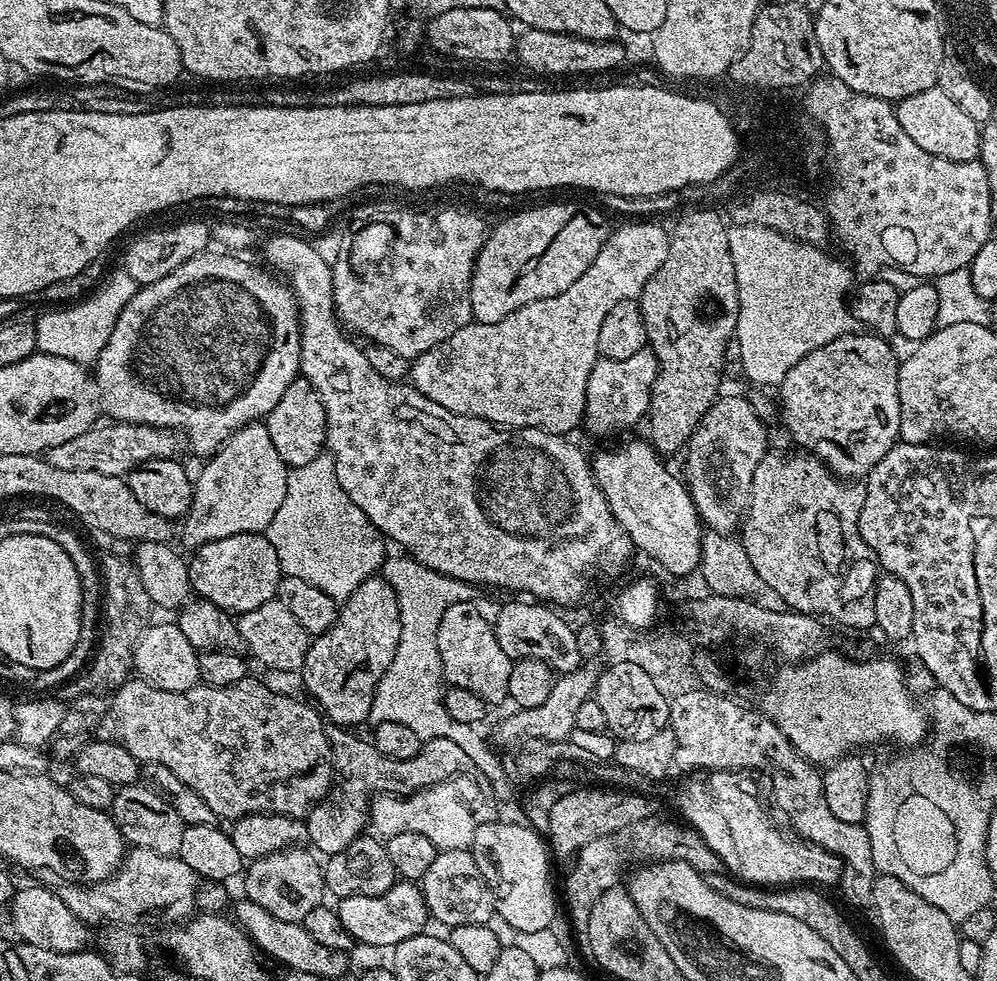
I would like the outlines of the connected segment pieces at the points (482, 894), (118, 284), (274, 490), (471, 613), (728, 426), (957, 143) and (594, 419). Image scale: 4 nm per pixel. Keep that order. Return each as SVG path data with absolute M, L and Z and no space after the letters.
M463 848L437 851L430 870L426 870L424 875L422 891L431 919L441 920L448 928L459 924L486 924L496 916L496 896L492 892L492 887L486 882L482 870L478 870L478 862L474 862L471 851Z
M123 267L106 275L100 288L92 296L68 307L62 314L44 314L35 319L36 349L51 356L70 358L85 366L95 363L112 332L118 314L126 302L138 291L138 285Z
M253 422L244 424L234 434L203 461L204 469L195 473L192 501L188 512L183 516L178 536L184 539L188 550L195 550L206 542L214 542L218 538L230 538L230 534L246 534L258 532L264 534L278 511L278 506L286 495L288 465L278 458L278 450L274 450L274 441L270 439L267 423Z
M457 601L442 615L438 628L438 653L441 655L443 679L454 687L465 687L488 706L505 703L514 660L498 646L498 638L490 620L483 616L475 603Z
M721 395L716 403L710 406L710 410L700 419L700 425L689 438L684 456L683 479L688 485L688 493L692 496L694 506L700 511L700 519L711 531L731 533L735 524L741 523L742 517L748 511L748 495L752 489L754 469L758 462L762 462L765 452L769 451L768 432L760 421L758 413L752 409L748 400L740 396Z
M941 88L922 90L922 94L899 101L895 110L902 130L906 130L906 134L910 134L910 138L914 138L922 150L930 150L930 154L954 162L966 162L979 157L981 125L976 124L970 114L965 114Z
M651 348L638 350L631 358L617 360L597 359L594 370L586 382L586 406L583 427L589 428L596 436L612 436L624 432L645 419L652 387L658 374L658 362Z

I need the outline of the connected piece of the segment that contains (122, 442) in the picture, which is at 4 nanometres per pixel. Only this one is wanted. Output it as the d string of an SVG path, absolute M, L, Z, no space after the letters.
M123 422L105 423L105 428L93 426L88 431L49 448L46 458L62 470L98 470L98 474L127 477L132 468L137 468L147 460L166 460L177 455L177 433L171 428L159 428L149 424L125 424Z

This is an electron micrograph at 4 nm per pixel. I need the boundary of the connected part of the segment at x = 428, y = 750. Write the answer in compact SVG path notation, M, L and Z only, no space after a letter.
M334 723L327 725L326 736L332 747L332 759L338 779L333 783L332 789L308 811L306 817L307 839L312 839L311 847L317 853L324 852L325 857L344 850L369 827L369 808L377 790L415 790L429 784L443 783L450 778L452 766L460 762L460 756L464 753L462 747L454 740L436 737L423 741L416 756L405 760L393 760L383 756L371 739L363 740L352 732L355 731L348 726Z

